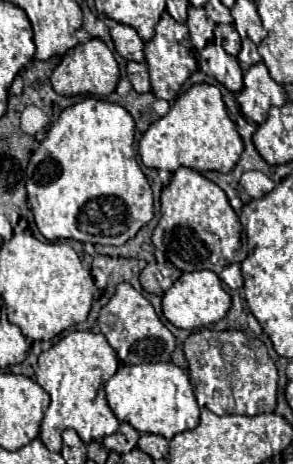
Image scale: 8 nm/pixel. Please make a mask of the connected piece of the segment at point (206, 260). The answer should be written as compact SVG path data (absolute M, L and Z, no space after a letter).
M180 167L172 175L170 185L162 191L160 205L162 217L152 233L152 243L180 271L210 269L220 273L222 265L242 263L246 259L244 229L230 207L226 193L198 171Z

